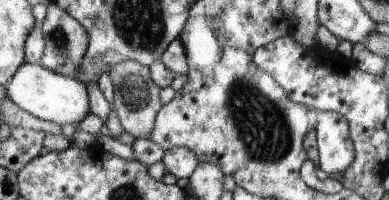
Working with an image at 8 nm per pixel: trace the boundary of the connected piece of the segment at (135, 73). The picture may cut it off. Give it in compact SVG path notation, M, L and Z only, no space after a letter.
M134 60L123 61L112 66L108 73L115 86L112 104L116 108L121 126L134 139L149 139L157 111L162 107L159 99L160 88L152 81L149 67Z

